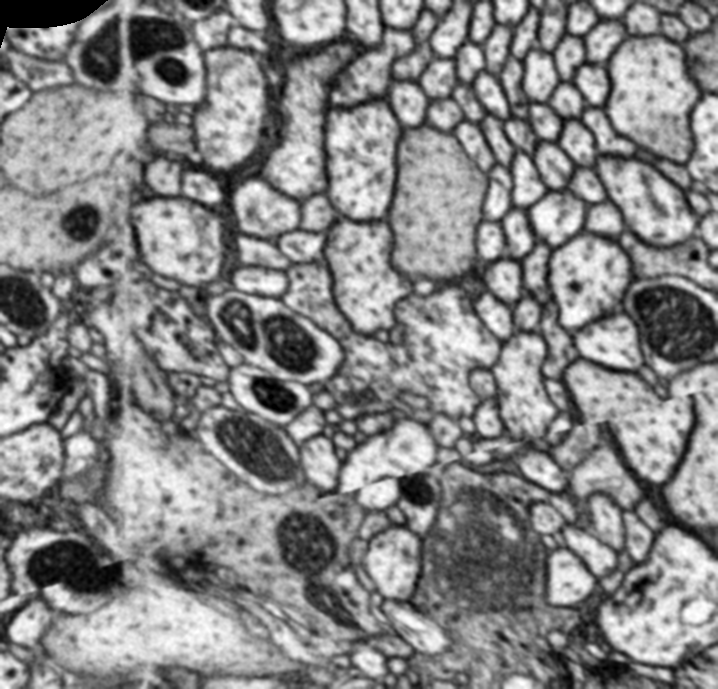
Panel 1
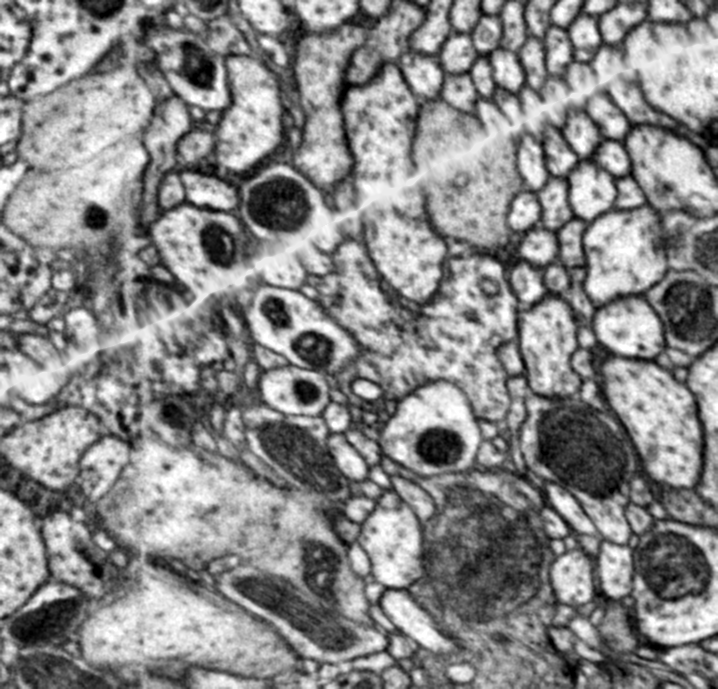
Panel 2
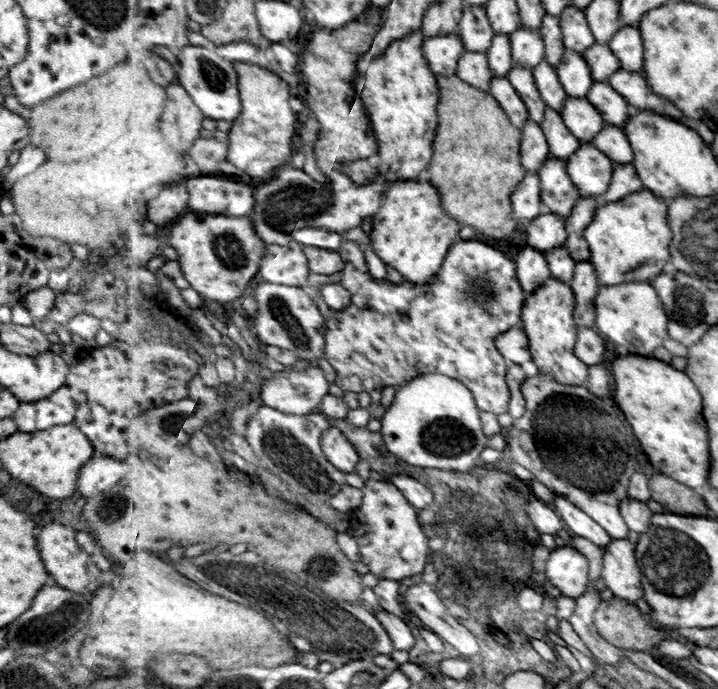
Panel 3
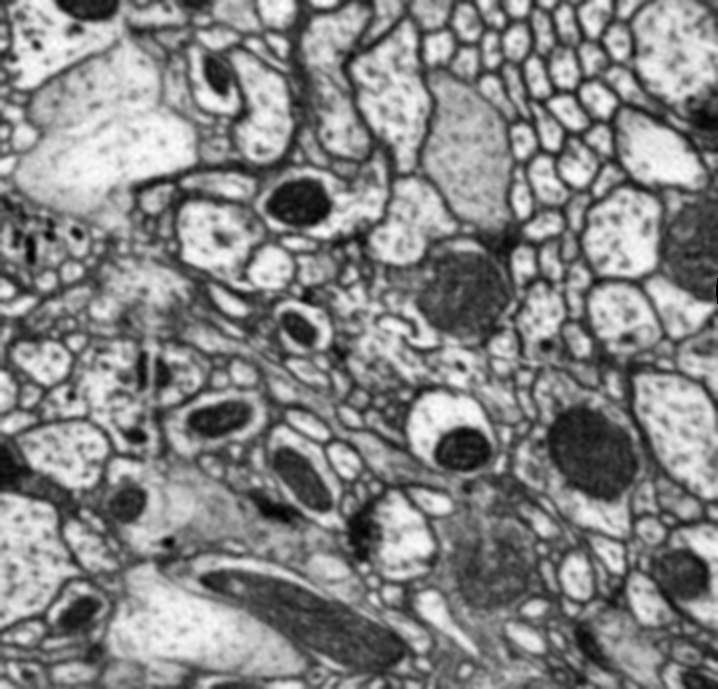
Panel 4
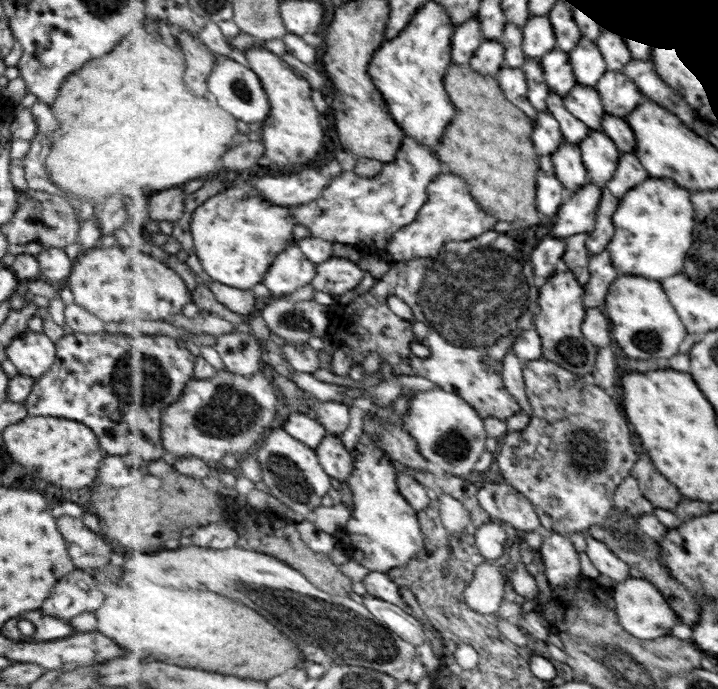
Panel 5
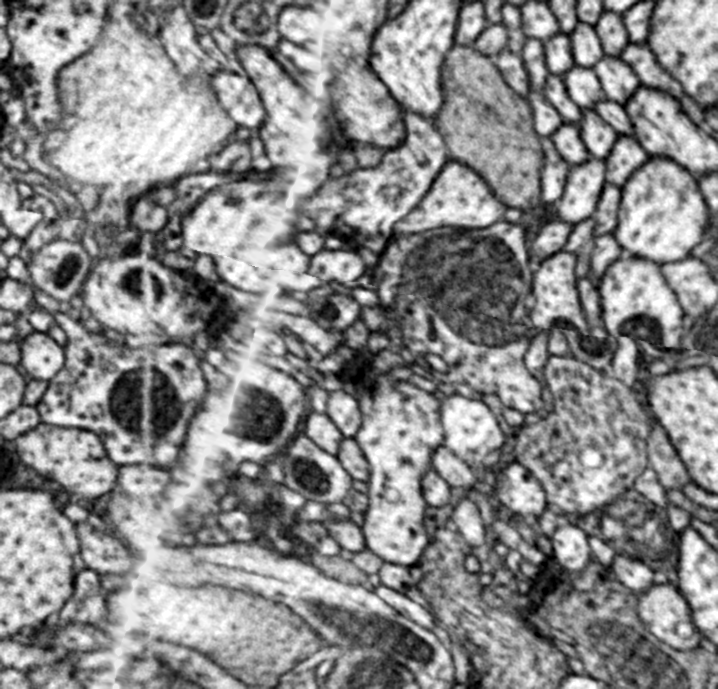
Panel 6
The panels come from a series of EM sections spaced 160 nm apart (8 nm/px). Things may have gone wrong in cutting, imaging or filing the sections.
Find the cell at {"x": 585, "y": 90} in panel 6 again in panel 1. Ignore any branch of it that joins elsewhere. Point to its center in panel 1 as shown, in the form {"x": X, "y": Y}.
{"x": 557, "y": 167}

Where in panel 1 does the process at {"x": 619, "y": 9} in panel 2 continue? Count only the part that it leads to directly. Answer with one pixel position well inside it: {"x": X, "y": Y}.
{"x": 602, "y": 42}

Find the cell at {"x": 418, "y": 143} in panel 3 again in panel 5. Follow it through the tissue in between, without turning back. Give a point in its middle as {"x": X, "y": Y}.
{"x": 412, "y": 71}

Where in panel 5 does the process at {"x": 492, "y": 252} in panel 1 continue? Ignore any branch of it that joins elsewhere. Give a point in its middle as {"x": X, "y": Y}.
{"x": 552, "y": 194}

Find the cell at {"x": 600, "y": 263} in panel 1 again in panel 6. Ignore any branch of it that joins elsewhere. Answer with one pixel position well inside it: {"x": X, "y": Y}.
{"x": 663, "y": 217}

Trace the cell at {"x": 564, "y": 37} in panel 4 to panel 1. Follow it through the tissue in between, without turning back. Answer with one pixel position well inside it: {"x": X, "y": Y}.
{"x": 541, "y": 76}

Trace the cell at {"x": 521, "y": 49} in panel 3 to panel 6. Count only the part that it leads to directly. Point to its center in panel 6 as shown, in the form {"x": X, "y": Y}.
{"x": 540, "y": 23}

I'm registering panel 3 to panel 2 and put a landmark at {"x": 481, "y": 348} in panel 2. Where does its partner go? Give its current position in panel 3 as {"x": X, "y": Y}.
{"x": 477, "y": 343}

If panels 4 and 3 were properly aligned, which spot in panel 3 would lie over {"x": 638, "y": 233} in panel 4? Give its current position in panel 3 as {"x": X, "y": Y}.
{"x": 655, "y": 228}

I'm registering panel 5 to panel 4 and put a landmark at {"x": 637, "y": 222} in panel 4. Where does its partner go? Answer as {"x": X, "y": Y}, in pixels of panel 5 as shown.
{"x": 650, "y": 225}

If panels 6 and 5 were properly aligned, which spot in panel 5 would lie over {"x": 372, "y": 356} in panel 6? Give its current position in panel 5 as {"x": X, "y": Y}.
{"x": 357, "y": 360}

